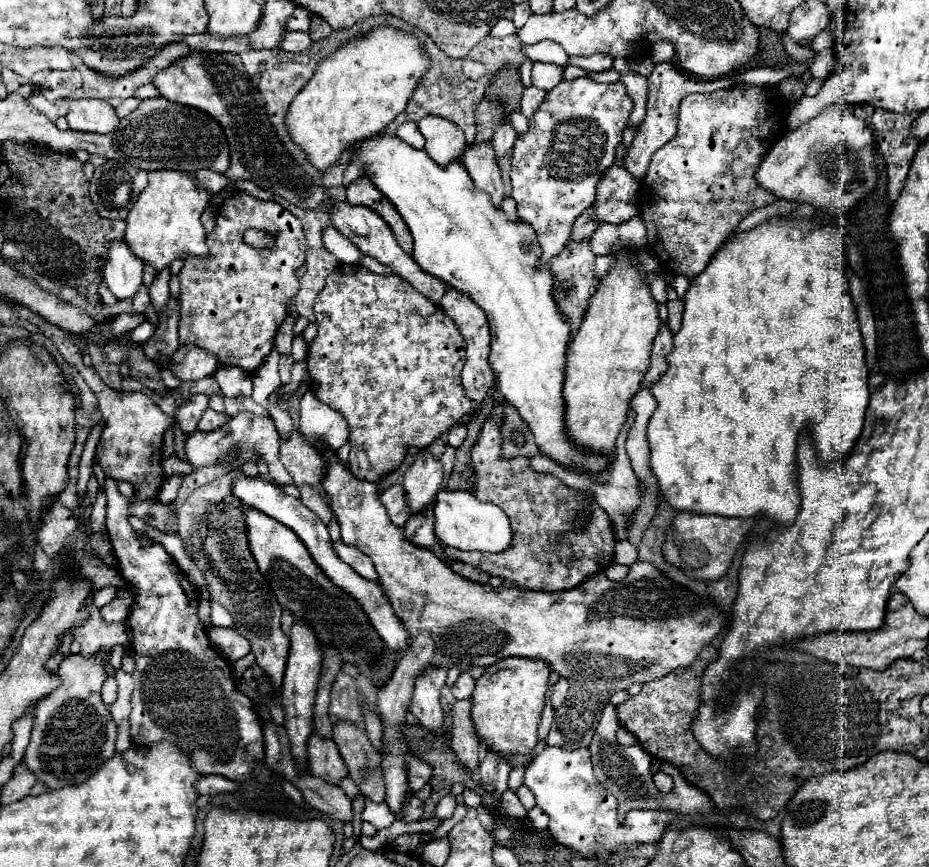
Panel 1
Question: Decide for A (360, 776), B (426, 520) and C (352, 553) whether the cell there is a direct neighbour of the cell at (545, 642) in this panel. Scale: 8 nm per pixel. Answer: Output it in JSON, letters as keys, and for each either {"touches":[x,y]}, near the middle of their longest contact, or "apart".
{"A":{"touches":[383,776]},"B":{"touches":[411,542]},"C":{"touches":[365,554]}}

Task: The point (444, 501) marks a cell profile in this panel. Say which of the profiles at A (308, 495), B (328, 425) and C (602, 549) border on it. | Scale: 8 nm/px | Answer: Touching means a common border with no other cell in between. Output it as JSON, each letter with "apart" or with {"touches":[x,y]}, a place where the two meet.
{"A":"apart","B":"apart","C":{"touches":[488,551]}}

